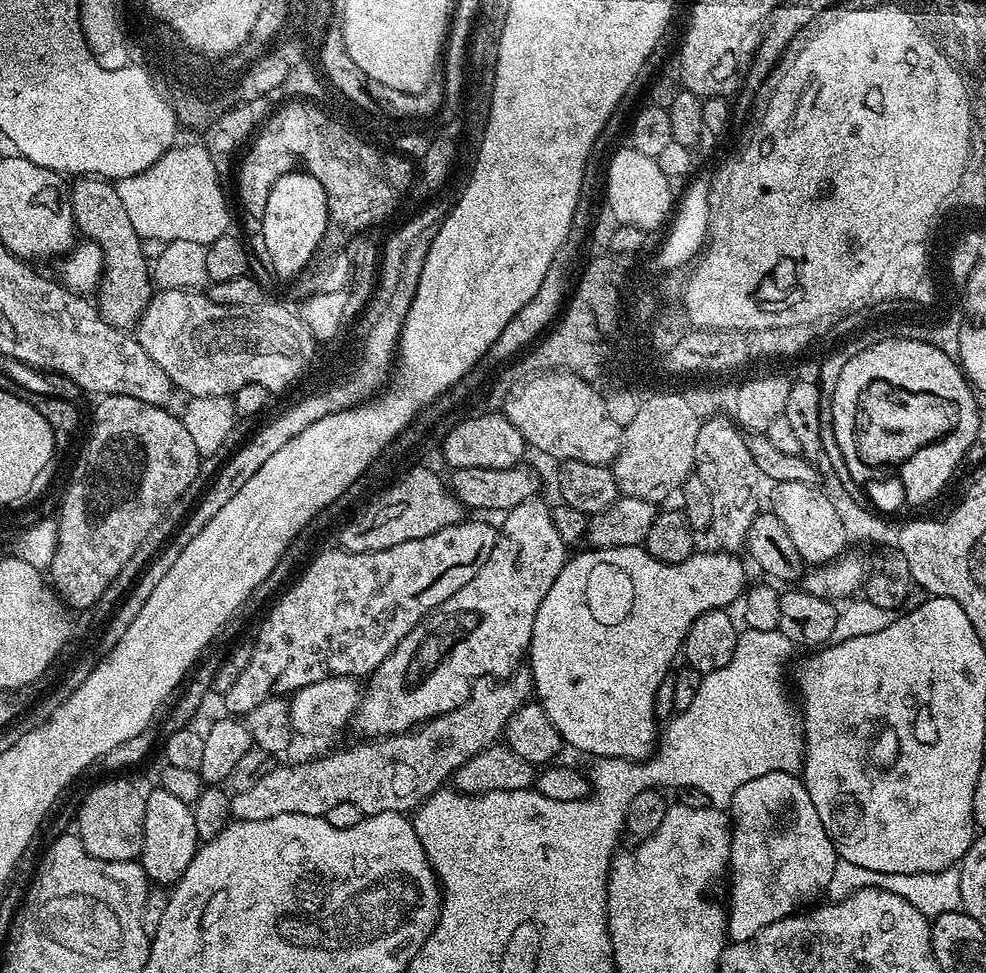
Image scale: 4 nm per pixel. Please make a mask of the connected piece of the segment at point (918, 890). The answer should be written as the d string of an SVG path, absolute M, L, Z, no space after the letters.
M833 863L830 874L830 886L826 896L829 901L844 900L863 888L881 888L890 894L898 894L918 910L918 914L935 918L942 914L961 911L962 908L962 878L959 867L953 866L937 872L923 872L922 874L882 874L874 870L862 870L862 866Z

